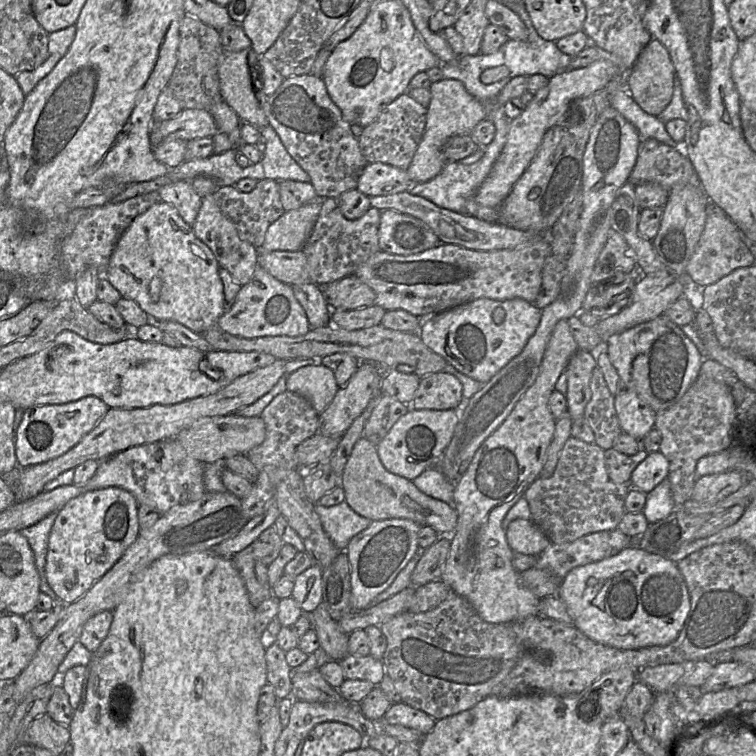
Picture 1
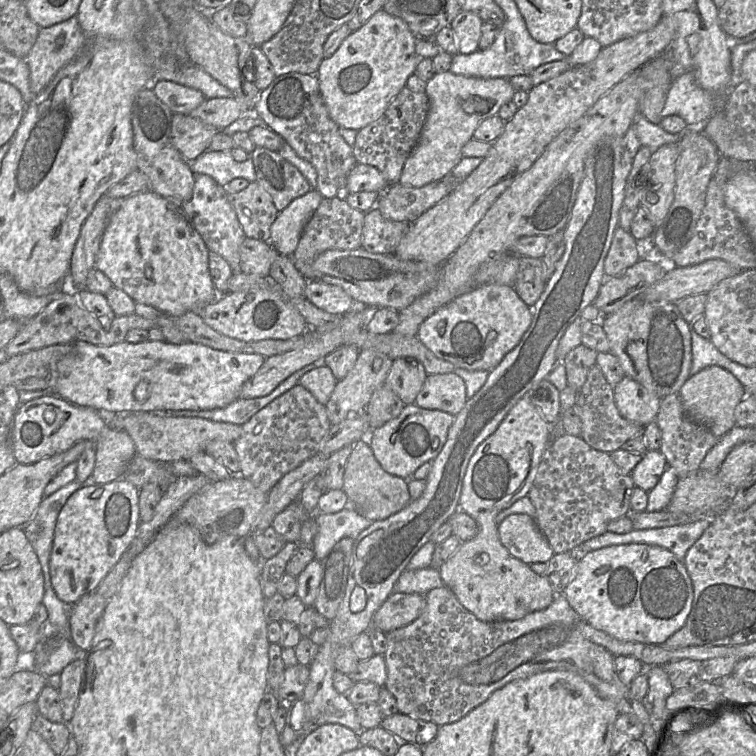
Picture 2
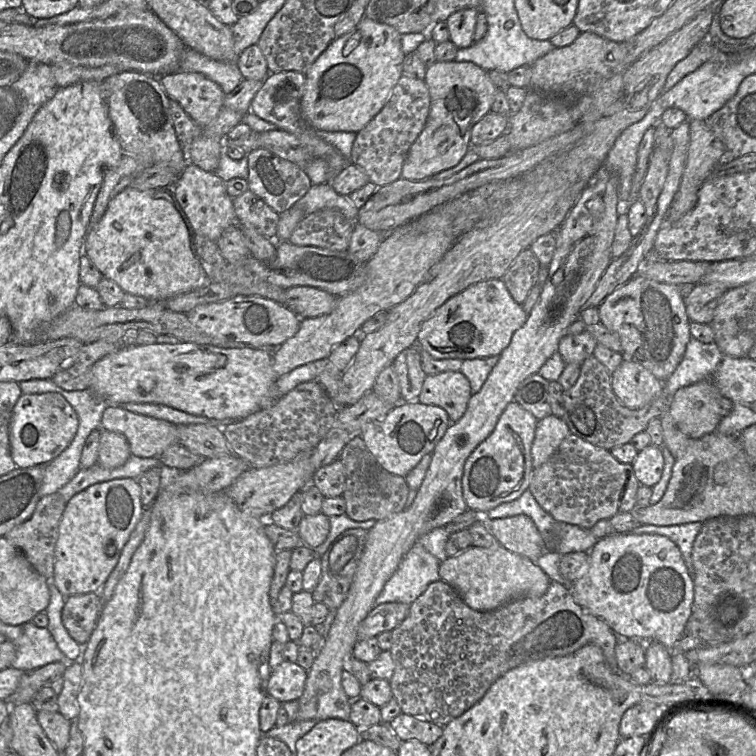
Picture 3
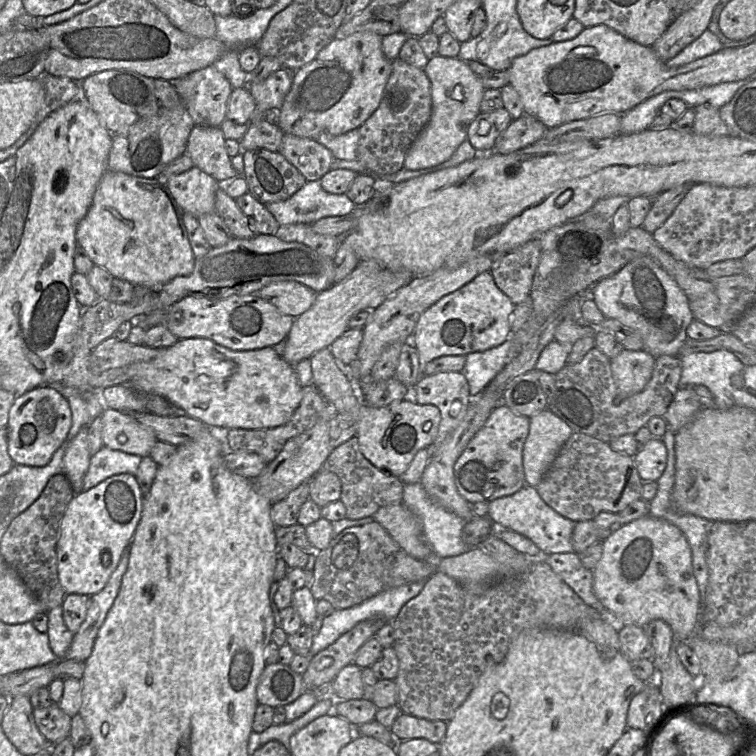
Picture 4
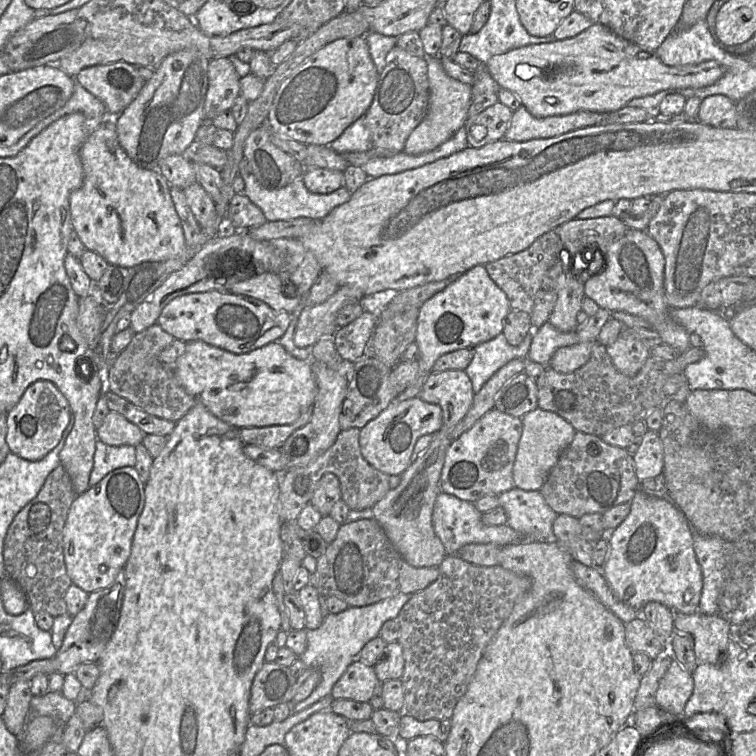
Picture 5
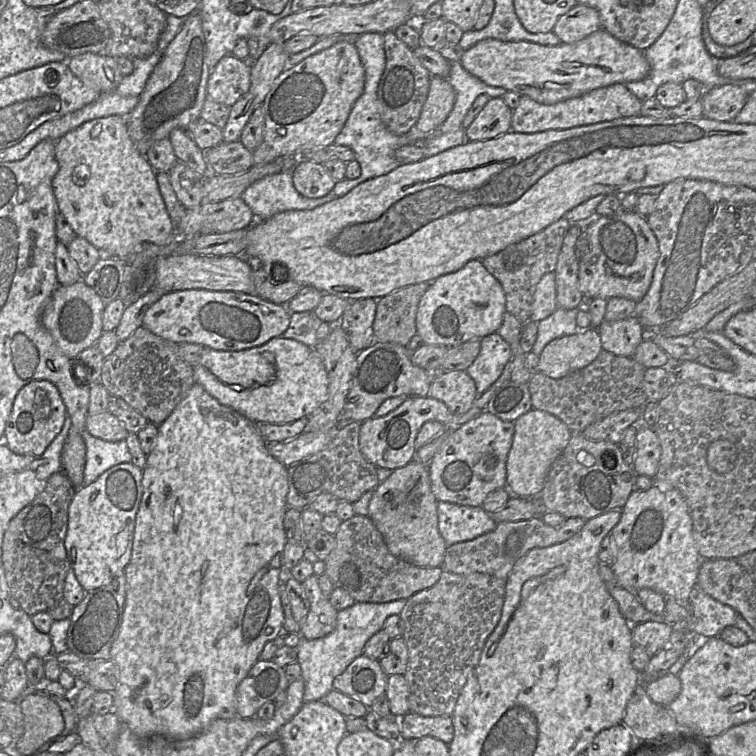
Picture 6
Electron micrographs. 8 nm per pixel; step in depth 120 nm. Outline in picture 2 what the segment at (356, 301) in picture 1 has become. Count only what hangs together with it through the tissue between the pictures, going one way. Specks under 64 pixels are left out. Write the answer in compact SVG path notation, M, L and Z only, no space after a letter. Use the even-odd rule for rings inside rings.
M308 280L304 297L317 308L341 316L355 308L354 300L339 286Z

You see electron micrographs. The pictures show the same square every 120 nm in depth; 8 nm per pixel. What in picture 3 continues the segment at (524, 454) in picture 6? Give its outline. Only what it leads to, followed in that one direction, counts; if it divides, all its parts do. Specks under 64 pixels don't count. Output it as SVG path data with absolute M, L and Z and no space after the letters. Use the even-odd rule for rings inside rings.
M554 414L538 420L531 447L534 469L545 463L570 433L564 419Z

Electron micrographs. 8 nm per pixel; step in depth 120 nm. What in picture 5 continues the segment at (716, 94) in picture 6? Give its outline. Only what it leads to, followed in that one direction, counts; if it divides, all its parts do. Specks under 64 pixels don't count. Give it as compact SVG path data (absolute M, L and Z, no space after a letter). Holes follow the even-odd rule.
M725 95L708 96L701 101L697 120L716 128L737 128L736 103Z

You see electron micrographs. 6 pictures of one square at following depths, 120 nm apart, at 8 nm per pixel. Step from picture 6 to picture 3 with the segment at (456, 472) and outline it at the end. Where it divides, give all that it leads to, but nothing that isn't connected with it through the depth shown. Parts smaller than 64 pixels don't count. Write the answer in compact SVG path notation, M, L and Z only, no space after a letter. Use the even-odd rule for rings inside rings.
M511 401L493 432L469 455L462 476L463 498L469 510L488 513L500 504L518 499L530 486L534 467L531 447L538 419Z

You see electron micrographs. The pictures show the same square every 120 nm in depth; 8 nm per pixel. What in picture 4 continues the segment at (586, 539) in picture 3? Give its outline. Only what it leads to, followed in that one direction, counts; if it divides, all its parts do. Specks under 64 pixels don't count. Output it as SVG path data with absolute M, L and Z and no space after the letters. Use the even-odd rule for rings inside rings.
M525 485L516 493L504 496L489 503L488 517L494 525L513 530L534 542L545 554L574 552L573 530L578 521L565 518L553 510L538 494L535 487Z

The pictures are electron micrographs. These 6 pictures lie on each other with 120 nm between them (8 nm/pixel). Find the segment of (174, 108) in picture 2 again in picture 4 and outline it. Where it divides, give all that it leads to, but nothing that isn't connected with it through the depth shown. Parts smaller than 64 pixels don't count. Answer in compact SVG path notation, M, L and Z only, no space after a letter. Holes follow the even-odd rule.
M213 65L170 80L195 125L220 127L233 88Z

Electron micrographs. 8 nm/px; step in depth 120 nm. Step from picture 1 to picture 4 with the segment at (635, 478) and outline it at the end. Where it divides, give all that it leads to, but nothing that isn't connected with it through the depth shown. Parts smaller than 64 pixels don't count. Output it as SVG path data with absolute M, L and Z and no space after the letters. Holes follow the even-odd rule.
M651 437L633 457L643 482L657 481L667 464L667 449L662 439Z

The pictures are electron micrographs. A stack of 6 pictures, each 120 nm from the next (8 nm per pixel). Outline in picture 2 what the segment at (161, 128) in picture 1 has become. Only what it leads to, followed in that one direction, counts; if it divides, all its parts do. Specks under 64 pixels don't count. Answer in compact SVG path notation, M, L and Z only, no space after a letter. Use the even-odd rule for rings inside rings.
M225 97L206 99L189 116L222 131L244 114L243 106L235 97Z

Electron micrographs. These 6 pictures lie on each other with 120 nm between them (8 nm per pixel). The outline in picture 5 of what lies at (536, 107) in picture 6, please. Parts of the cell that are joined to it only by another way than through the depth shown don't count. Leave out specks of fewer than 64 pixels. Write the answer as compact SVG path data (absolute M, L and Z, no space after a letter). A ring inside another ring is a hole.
M521 105L513 112L504 138L516 142L551 138L583 127L605 124L604 116L605 113L581 110L567 115L536 117Z

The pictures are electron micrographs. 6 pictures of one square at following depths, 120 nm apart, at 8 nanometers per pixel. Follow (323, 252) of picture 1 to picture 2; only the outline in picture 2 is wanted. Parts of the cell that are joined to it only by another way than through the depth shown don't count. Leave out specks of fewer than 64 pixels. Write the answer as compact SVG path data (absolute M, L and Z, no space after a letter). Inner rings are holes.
M345 197L323 198L300 237L291 256L297 270L307 279L315 279L313 263L318 255L328 250L355 250L361 248L365 212L352 208Z

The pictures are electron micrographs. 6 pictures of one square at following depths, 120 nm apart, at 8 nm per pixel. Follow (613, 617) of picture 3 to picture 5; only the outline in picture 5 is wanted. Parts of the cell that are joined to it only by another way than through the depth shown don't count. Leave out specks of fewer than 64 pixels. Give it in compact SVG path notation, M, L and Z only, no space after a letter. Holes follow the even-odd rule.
M638 490L626 519L609 536L610 551L601 571L615 597L636 611L649 602L659 602L673 613L698 612L703 587L702 570L694 551L693 529L685 514L668 497L655 497Z

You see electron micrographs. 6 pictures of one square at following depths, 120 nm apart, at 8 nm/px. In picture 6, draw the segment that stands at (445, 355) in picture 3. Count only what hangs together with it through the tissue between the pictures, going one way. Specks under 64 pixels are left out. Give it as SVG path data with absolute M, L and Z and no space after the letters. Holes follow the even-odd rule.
M471 260L460 270L430 282L416 315L416 329L423 343L452 347L498 331L506 313L506 296L482 260Z

